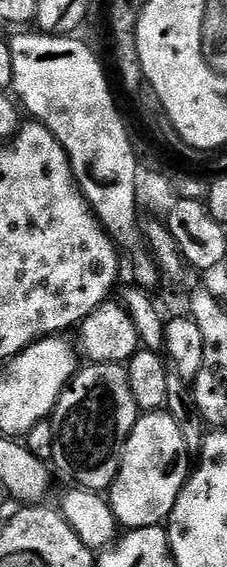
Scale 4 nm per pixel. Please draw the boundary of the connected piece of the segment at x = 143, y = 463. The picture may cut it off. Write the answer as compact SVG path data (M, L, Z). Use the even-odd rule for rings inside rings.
M167 410L150 411L142 414L131 429L129 438L125 441L125 450L121 452L121 464L117 480L107 492L109 508L117 518L122 528L156 527L164 524L169 518L171 509L183 489L185 480L191 470L191 453L185 448L183 436L175 421Z

